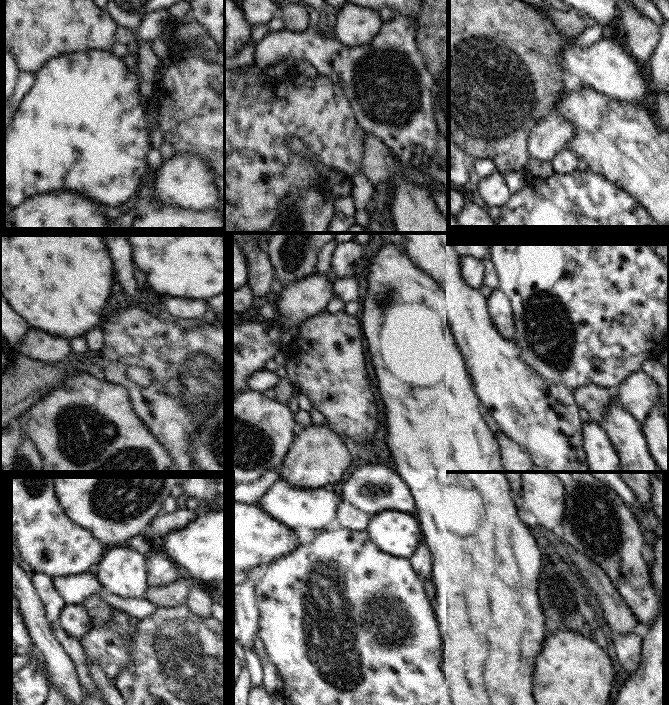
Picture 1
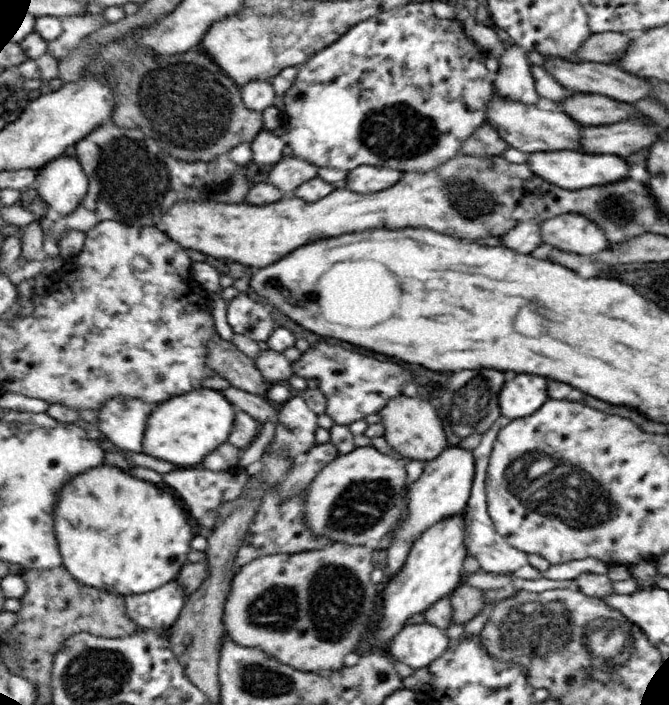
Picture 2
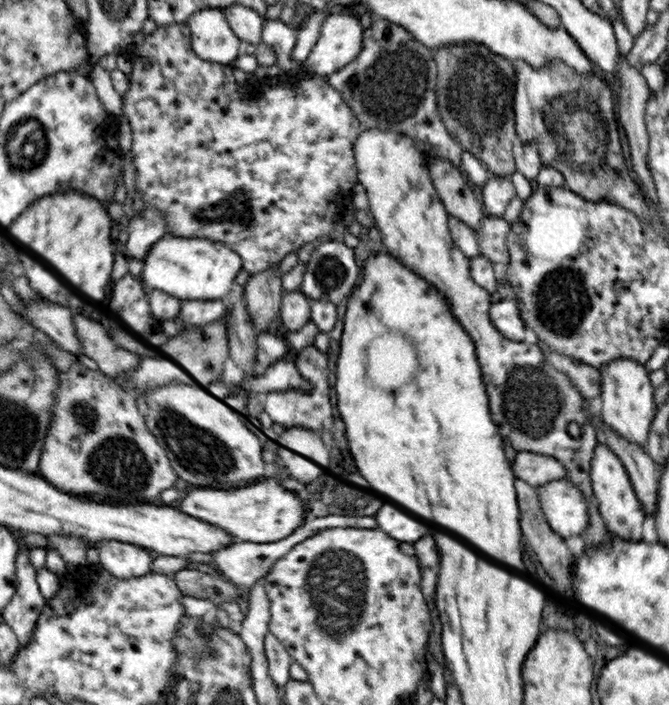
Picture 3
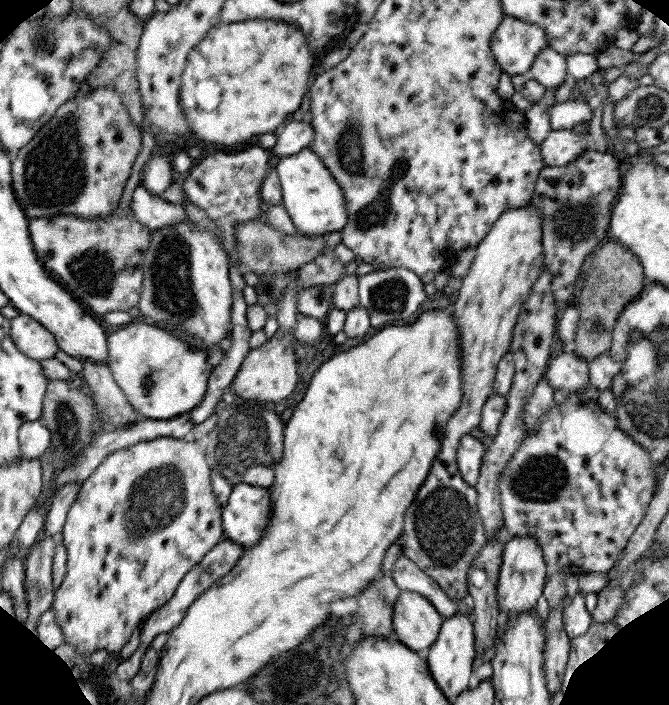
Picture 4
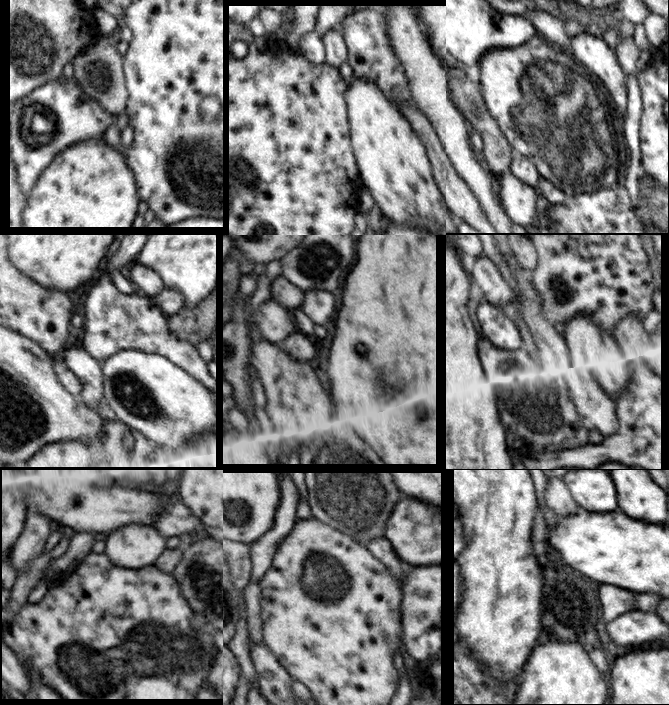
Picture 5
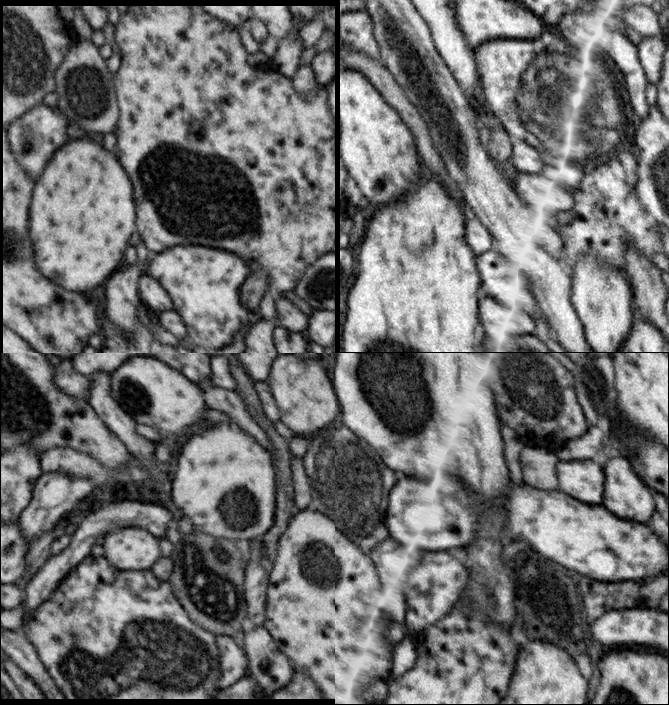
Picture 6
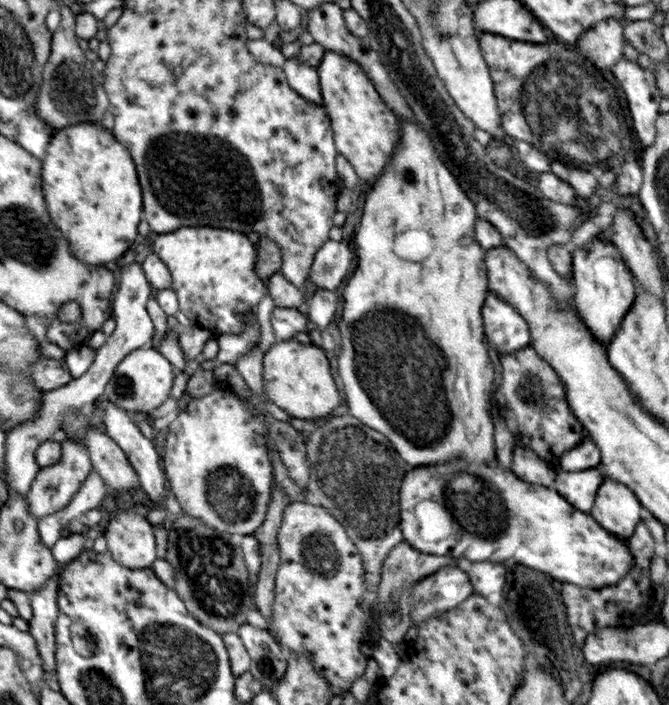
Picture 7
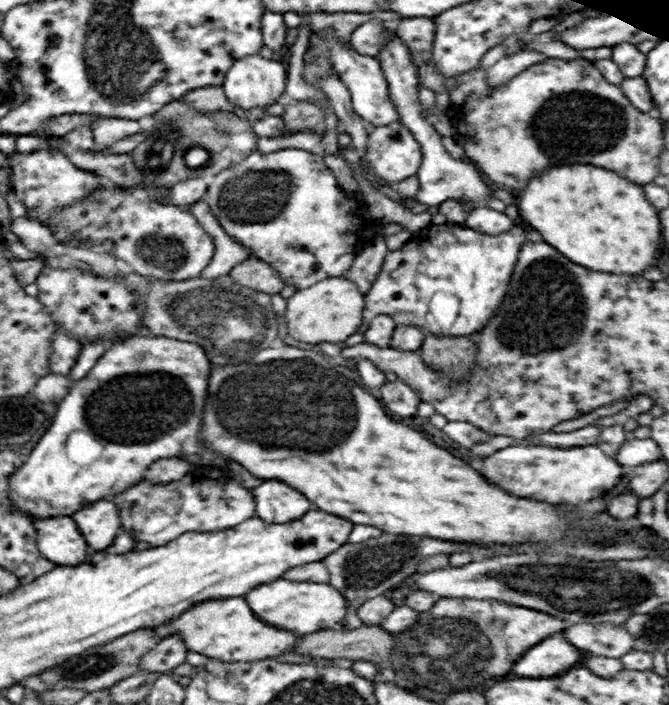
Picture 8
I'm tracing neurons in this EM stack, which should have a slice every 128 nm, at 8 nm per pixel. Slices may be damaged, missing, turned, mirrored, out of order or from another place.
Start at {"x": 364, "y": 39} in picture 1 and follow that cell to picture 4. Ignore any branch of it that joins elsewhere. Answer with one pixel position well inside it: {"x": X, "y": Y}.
{"x": 562, "y": 148}

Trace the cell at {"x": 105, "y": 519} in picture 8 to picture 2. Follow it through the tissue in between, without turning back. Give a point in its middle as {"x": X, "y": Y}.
{"x": 578, "y": 234}

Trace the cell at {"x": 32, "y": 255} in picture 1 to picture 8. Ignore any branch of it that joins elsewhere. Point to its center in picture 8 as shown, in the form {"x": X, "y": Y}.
{"x": 597, "y": 221}

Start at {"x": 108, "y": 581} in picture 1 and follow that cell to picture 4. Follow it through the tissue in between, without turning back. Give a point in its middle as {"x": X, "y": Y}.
{"x": 37, "y": 343}

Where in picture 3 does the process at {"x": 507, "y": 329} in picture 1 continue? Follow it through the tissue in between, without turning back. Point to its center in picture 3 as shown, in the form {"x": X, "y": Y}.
{"x": 504, "y": 315}

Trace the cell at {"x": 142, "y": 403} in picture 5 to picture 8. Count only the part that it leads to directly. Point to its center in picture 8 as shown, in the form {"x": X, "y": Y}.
{"x": 394, "y": 153}

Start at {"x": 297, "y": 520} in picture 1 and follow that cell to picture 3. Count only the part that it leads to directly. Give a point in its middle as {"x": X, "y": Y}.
{"x": 263, "y": 513}

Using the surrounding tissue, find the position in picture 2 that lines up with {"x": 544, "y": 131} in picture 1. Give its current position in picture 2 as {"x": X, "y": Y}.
{"x": 250, "y": 81}

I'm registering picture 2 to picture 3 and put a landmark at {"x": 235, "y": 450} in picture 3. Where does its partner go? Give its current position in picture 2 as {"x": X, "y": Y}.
{"x": 362, "y": 480}

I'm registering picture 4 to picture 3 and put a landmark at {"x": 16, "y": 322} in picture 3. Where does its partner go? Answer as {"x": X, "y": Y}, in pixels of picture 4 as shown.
{"x": 132, "y": 109}

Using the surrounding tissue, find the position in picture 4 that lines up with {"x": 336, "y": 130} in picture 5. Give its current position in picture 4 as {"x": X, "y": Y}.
{"x": 492, "y": 200}

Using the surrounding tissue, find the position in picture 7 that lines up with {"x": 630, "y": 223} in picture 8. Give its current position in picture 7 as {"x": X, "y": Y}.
{"x": 73, "y": 147}

